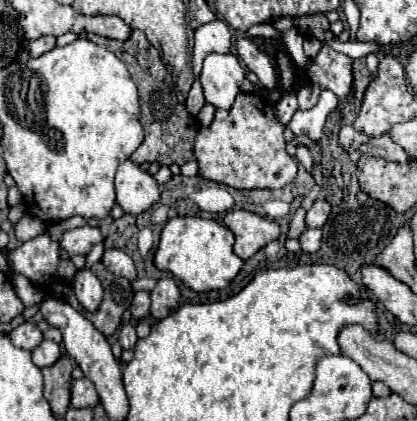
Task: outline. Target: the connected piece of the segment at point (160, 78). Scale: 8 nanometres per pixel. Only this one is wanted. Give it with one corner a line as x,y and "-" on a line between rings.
132,30
132,36
126,42
108,40
108,38
102,38
96,34
86,34
86,38
92,40
94,44
102,42
110,52
114,52
128,66
128,72
130,72
134,84
138,86
140,106
142,106
140,122
146,132
146,138
144,138
142,146
130,156
130,160
134,164
158,162
160,166
168,166
168,164
182,166
182,164
194,160
192,148
194,148
194,138
198,132
198,120
194,120
194,116
188,114
186,106
182,102
178,102
178,98
174,94
172,74
162,64
160,52
156,48
152,48
152,44
146,40
146,34
142,30

